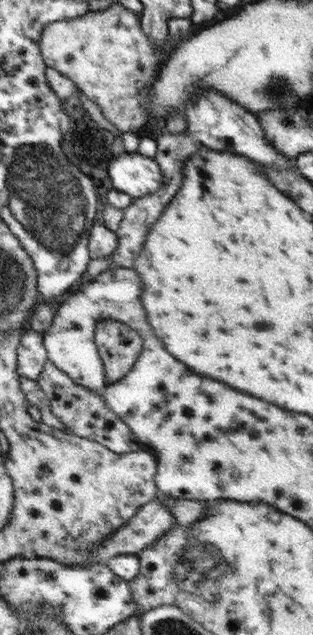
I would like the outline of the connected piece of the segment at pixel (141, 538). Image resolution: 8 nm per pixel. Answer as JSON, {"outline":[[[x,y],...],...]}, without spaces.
{"outline":[[[157,496],[153,502],[141,507],[139,514],[117,534],[96,548],[93,561],[107,563],[118,555],[139,555],[175,524],[170,506]]]}

